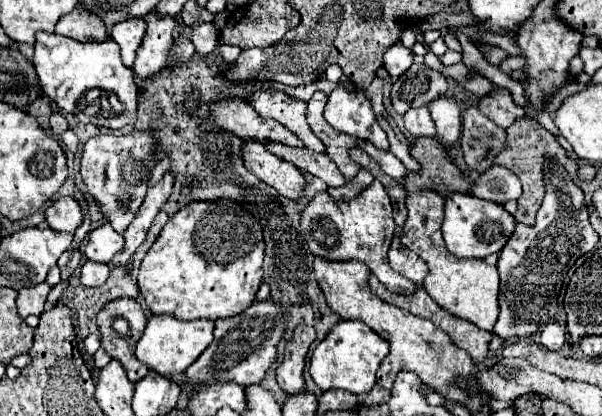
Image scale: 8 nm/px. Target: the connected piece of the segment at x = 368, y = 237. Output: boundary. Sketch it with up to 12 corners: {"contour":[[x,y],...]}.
{"contour":[[377,179],[351,201],[317,193],[301,211],[315,255],[365,263],[389,291],[389,195]]}

